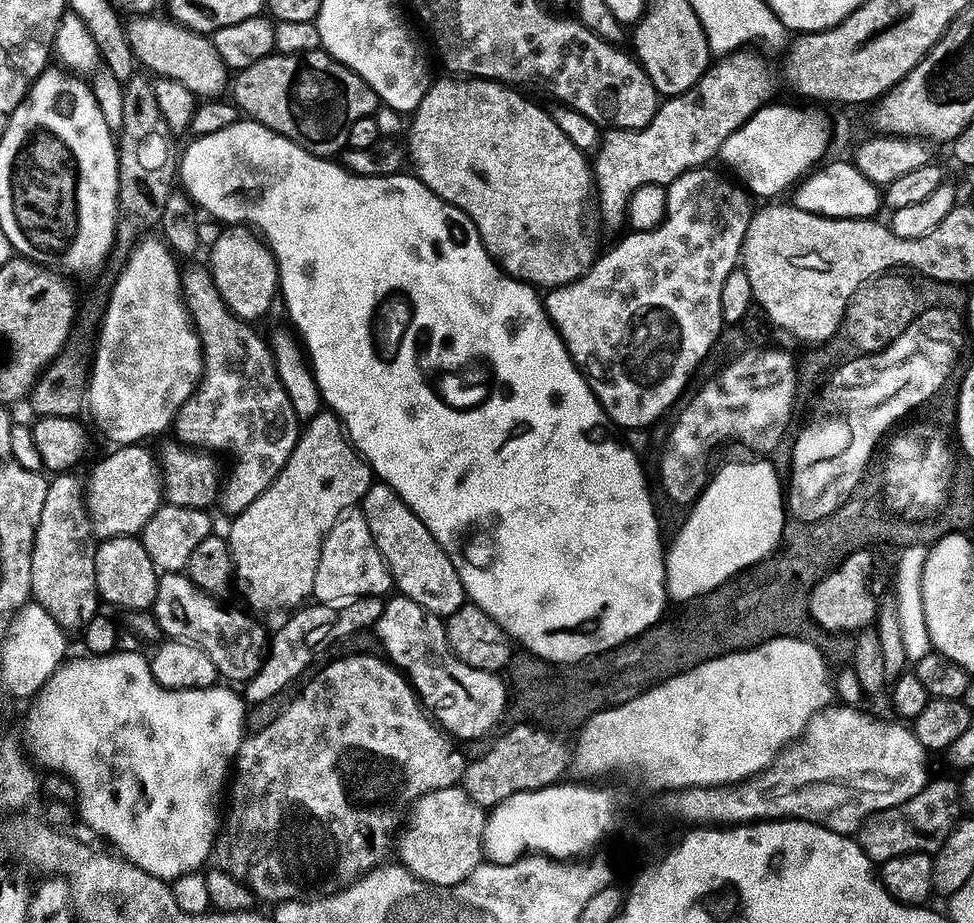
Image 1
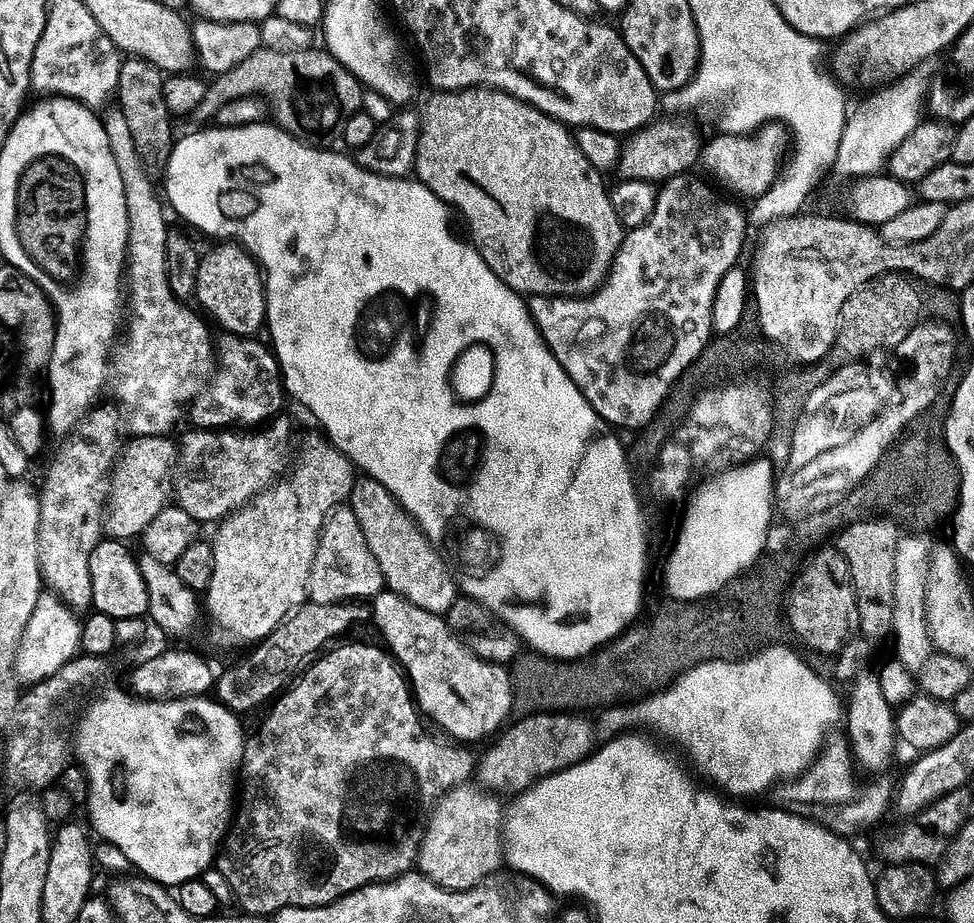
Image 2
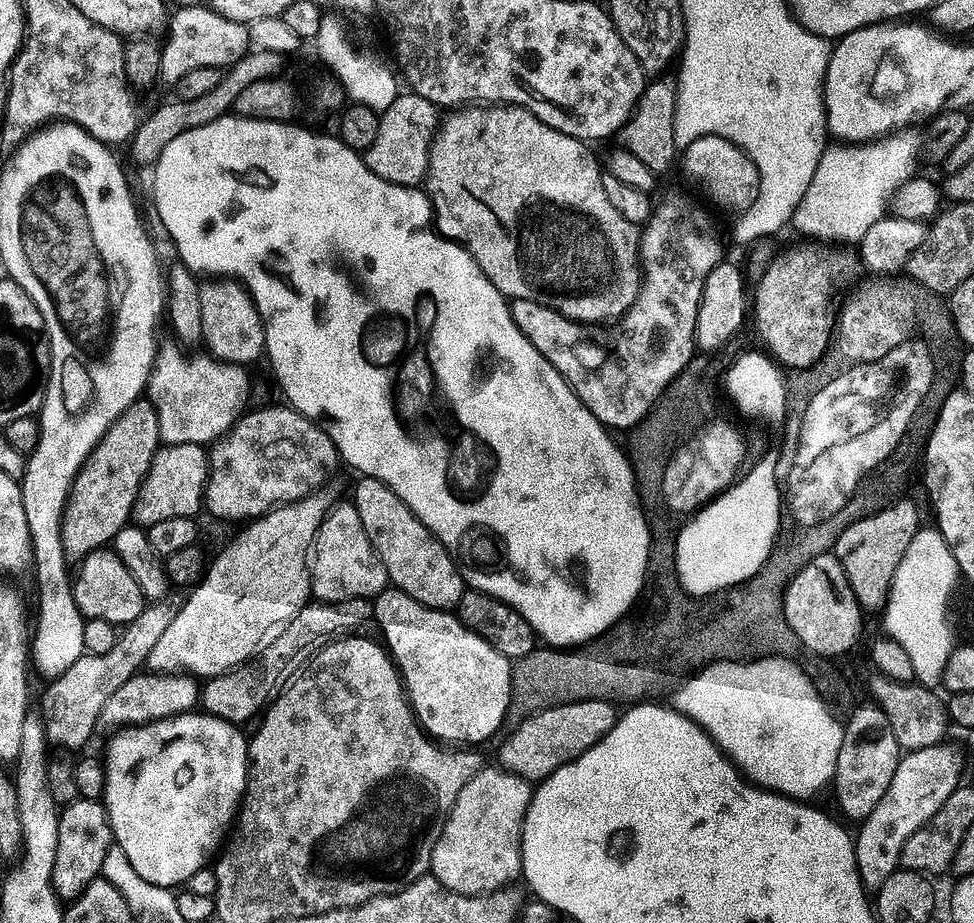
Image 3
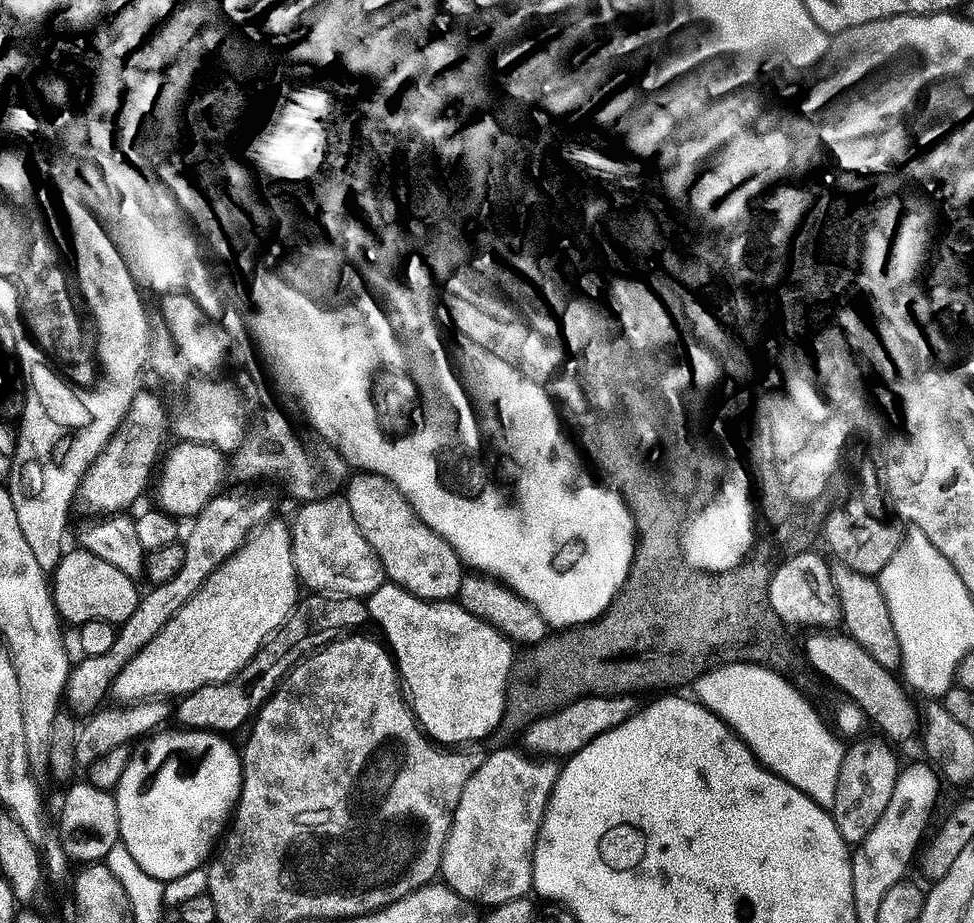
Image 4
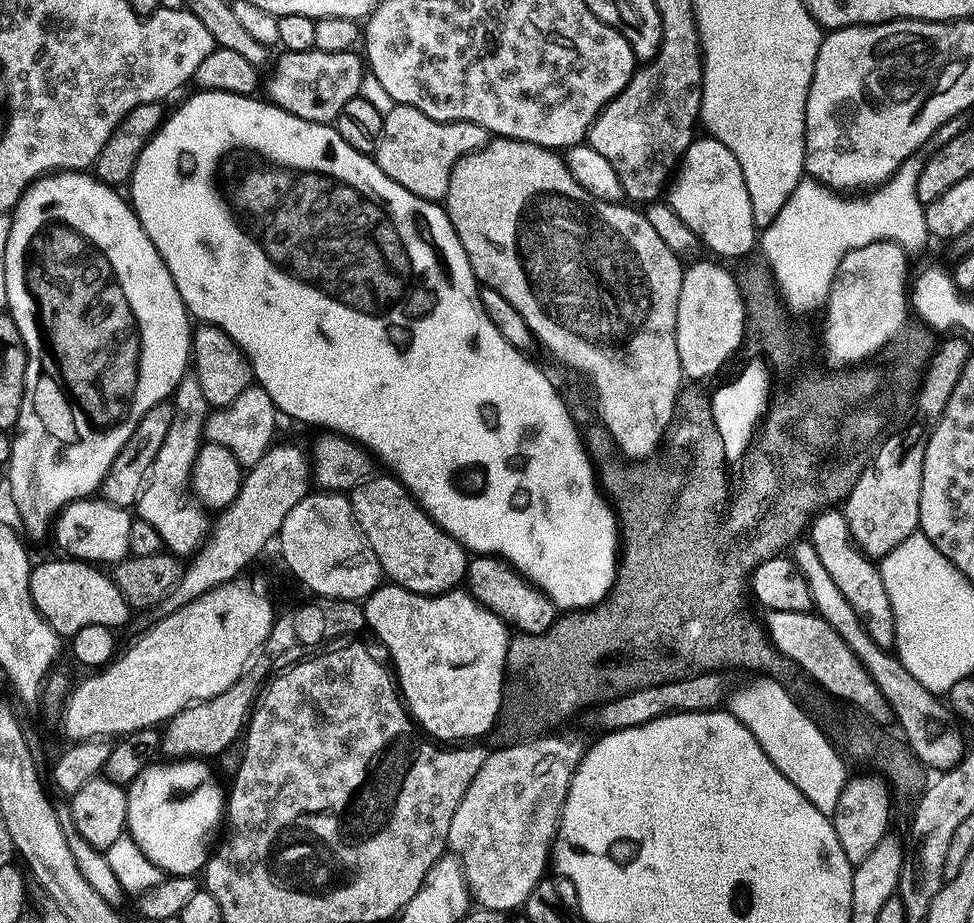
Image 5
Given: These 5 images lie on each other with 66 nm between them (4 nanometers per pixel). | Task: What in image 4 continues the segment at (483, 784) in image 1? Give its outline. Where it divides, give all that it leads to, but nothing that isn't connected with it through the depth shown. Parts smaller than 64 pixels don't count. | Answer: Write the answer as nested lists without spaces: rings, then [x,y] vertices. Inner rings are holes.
[[[591,696],[571,704],[569,708],[555,712],[553,716],[542,718],[529,726],[523,733],[523,747],[536,758],[571,758],[577,756],[590,742],[602,738],[602,734],[610,734],[610,730],[618,730],[629,718],[638,711],[638,700],[634,696],[607,696],[598,698]]]

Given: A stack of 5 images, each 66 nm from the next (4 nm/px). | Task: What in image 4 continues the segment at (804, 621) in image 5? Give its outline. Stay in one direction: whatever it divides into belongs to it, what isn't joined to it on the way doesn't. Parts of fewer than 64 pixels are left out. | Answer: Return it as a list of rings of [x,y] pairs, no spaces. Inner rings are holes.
[[[814,632],[804,645],[805,656],[812,669],[837,691],[844,693],[862,709],[865,716],[891,743],[906,742],[918,730],[918,714],[905,685],[889,669],[878,665],[864,647],[852,637],[840,632]]]

